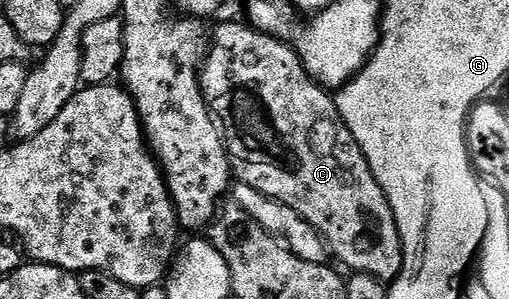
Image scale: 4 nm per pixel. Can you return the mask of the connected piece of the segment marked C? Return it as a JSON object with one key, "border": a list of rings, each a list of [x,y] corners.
{"border":[[[225,23],[212,32],[207,58],[205,58],[200,70],[200,83],[208,107],[214,112],[221,124],[221,134],[227,144],[227,155],[231,159],[231,169],[238,182],[257,189],[257,193],[265,193],[265,197],[273,197],[277,201],[289,205],[289,209],[297,209],[297,213],[301,213],[301,217],[305,217],[305,221],[309,221],[315,229],[323,234],[323,240],[326,241],[328,250],[334,255],[334,258],[336,255],[348,267],[348,272],[372,275],[384,281],[398,279],[399,274],[403,272],[403,242],[399,236],[397,221],[393,217],[393,209],[389,205],[377,177],[373,177],[373,169],[369,165],[361,145],[357,145],[353,133],[349,133],[334,98],[312,79],[311,74],[303,68],[299,54],[288,43],[282,43],[279,39],[275,39],[262,31],[257,31],[245,23],[244,25]]]}

